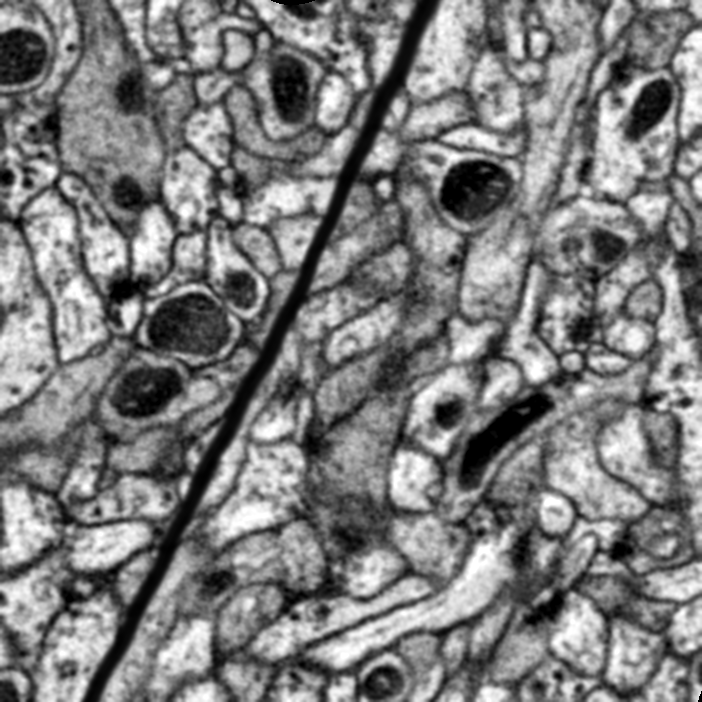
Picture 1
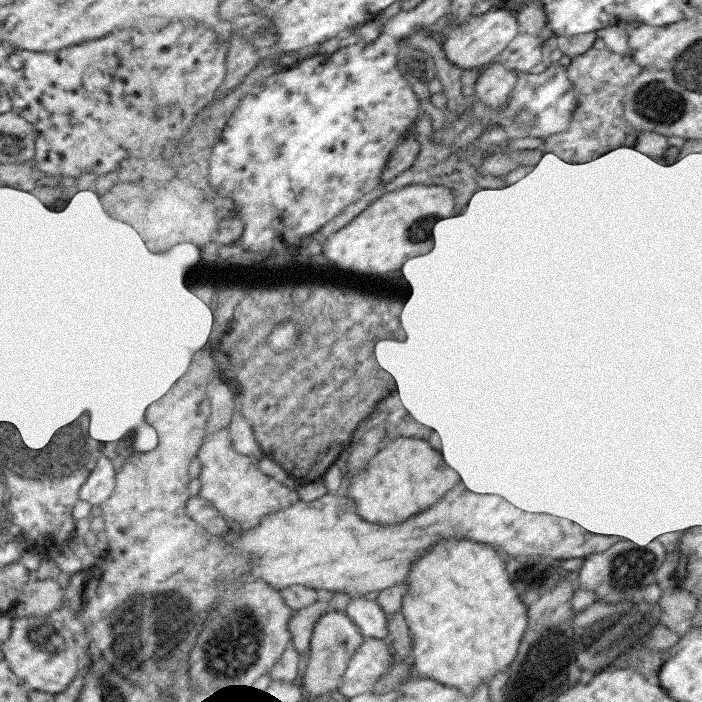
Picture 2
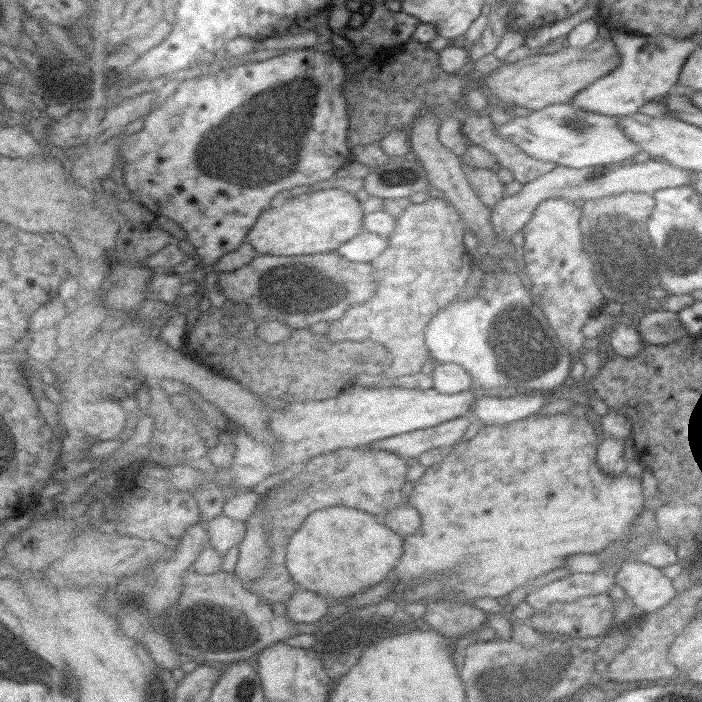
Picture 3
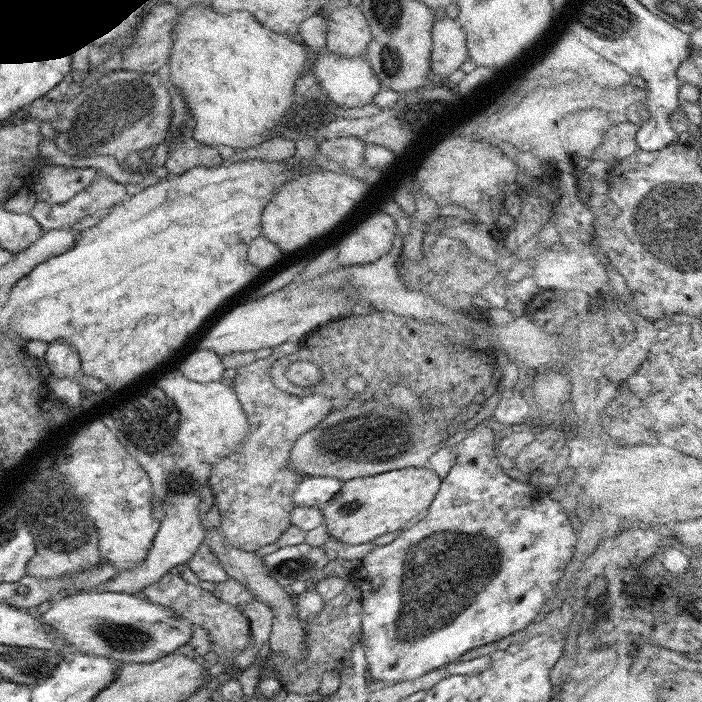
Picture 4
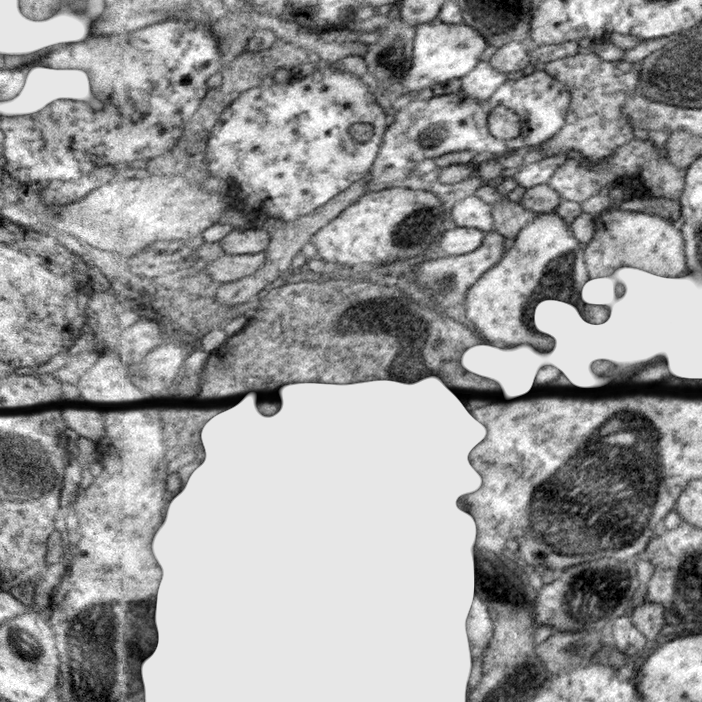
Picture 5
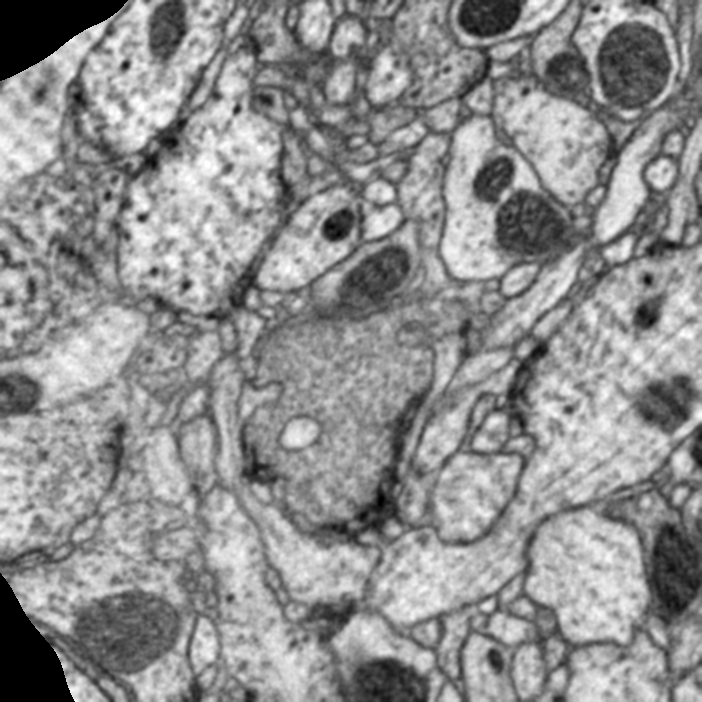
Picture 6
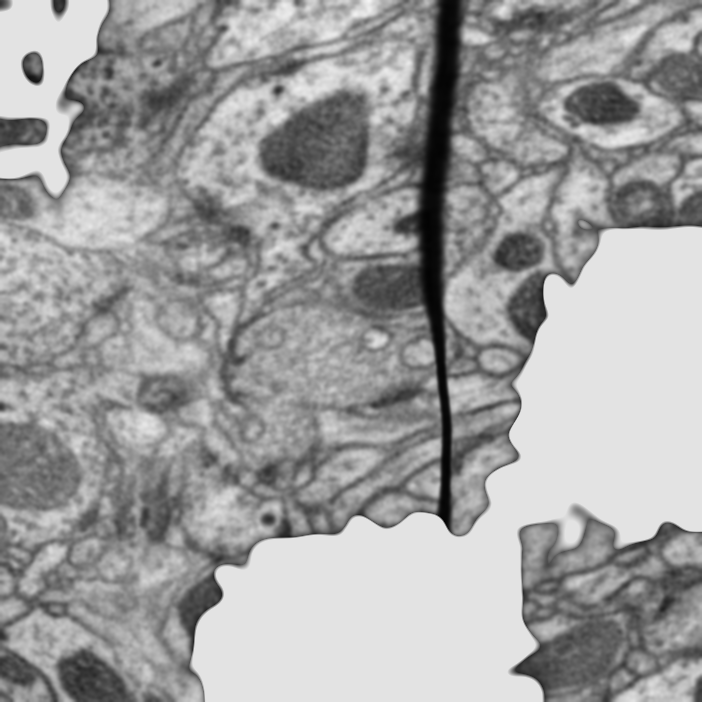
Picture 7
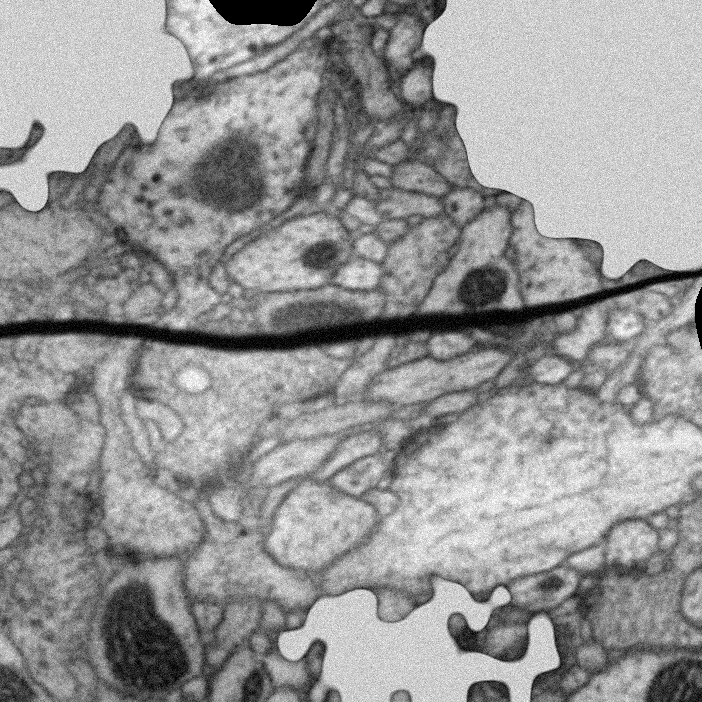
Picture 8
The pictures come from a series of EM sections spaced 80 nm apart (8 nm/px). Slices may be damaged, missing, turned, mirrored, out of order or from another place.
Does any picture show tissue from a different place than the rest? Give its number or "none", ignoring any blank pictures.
1

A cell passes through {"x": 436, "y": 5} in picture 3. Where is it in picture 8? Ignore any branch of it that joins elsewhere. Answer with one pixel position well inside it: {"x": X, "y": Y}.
{"x": 408, "y": 39}

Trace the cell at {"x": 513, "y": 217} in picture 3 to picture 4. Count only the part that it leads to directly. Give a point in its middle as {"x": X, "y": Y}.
{"x": 171, "y": 427}

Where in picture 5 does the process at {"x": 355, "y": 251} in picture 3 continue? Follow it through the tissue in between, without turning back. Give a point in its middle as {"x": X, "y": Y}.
{"x": 458, "y": 241}

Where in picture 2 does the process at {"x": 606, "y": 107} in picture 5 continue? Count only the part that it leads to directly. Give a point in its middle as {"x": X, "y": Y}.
{"x": 597, "y": 133}

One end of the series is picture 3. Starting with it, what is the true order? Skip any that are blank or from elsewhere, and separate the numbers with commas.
3, 4, 7, 8, 6, 2, 5

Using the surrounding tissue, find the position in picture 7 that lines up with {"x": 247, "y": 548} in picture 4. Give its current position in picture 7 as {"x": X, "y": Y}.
{"x": 451, "y": 188}

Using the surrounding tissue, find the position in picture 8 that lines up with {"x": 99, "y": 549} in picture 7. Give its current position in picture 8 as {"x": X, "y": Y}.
{"x": 18, "y": 553}

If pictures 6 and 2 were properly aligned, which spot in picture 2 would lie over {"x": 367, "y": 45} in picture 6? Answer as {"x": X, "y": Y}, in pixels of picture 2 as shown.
{"x": 531, "y": 72}

